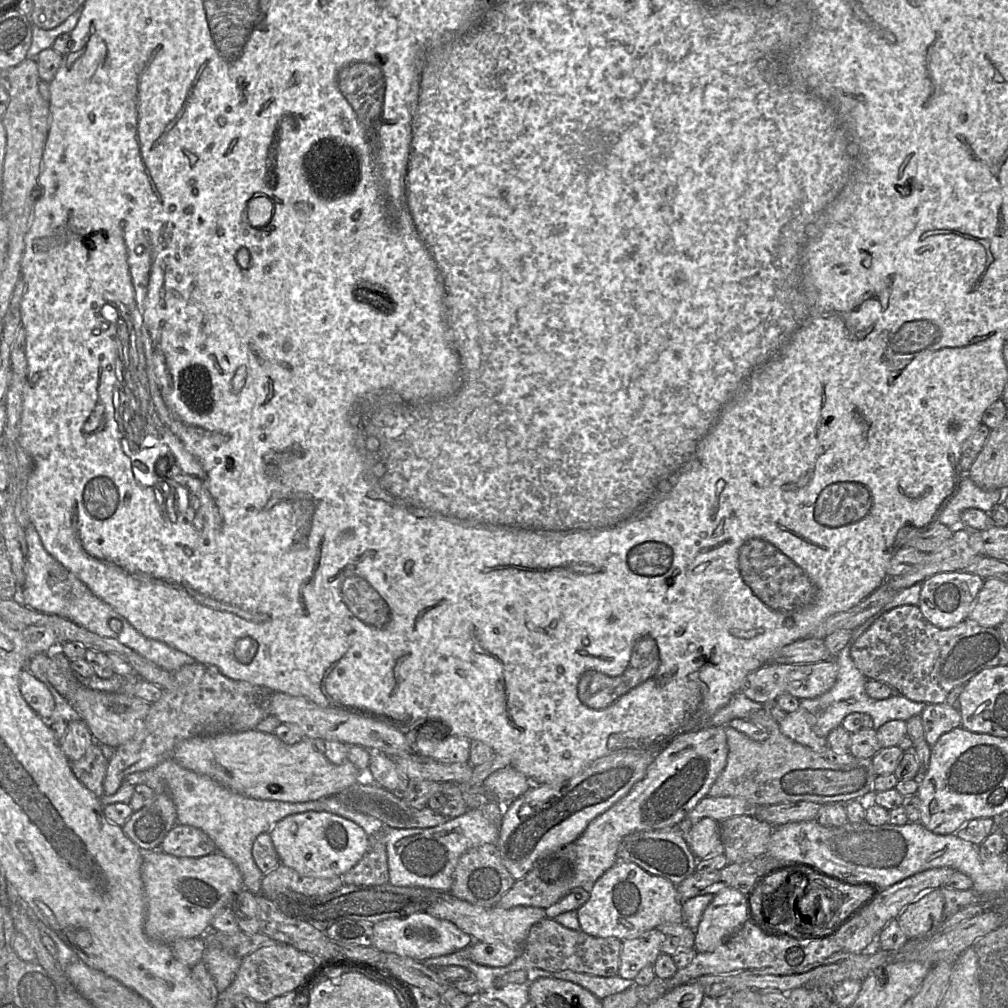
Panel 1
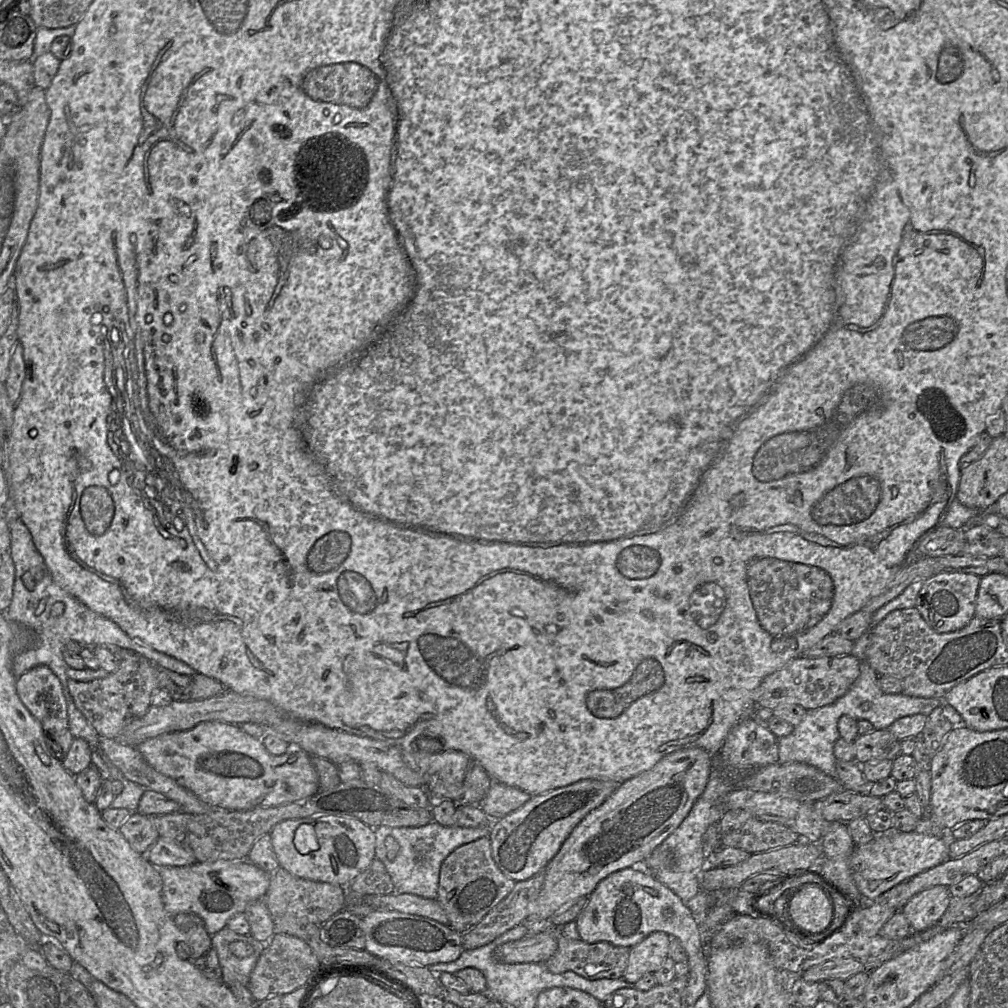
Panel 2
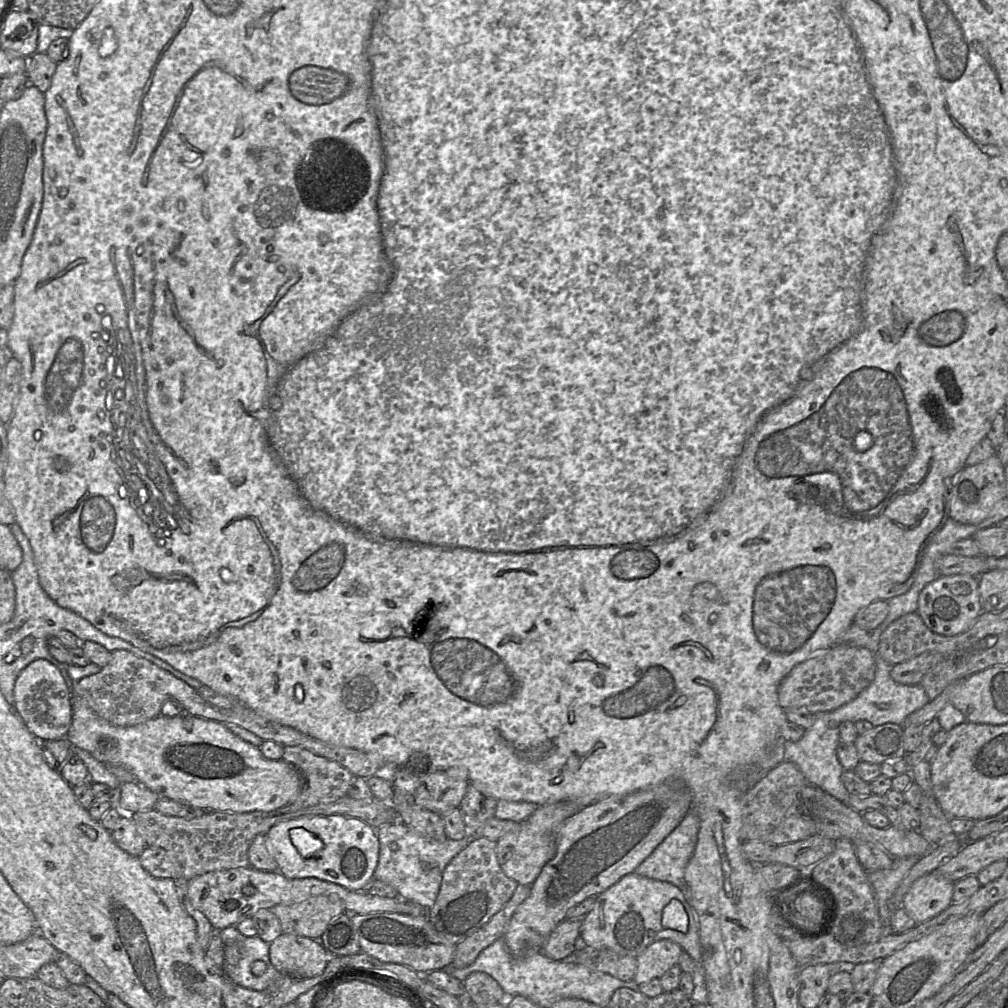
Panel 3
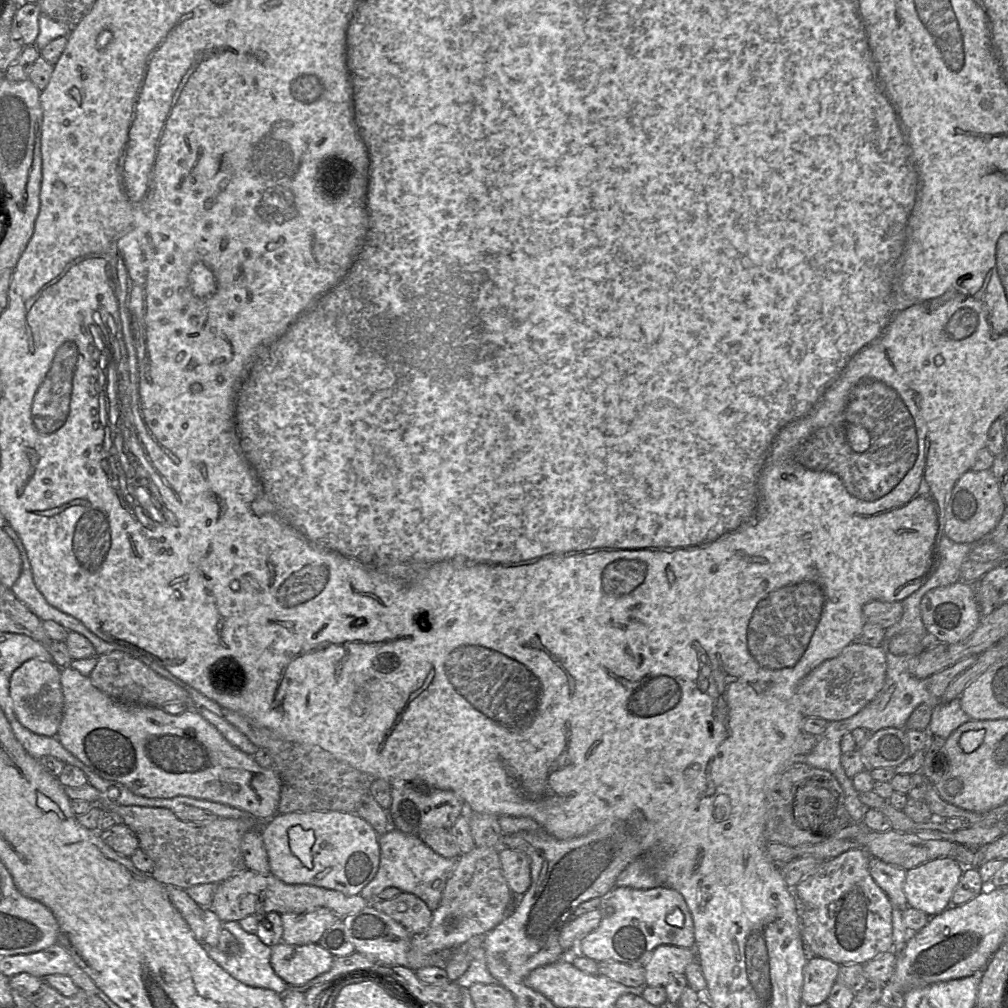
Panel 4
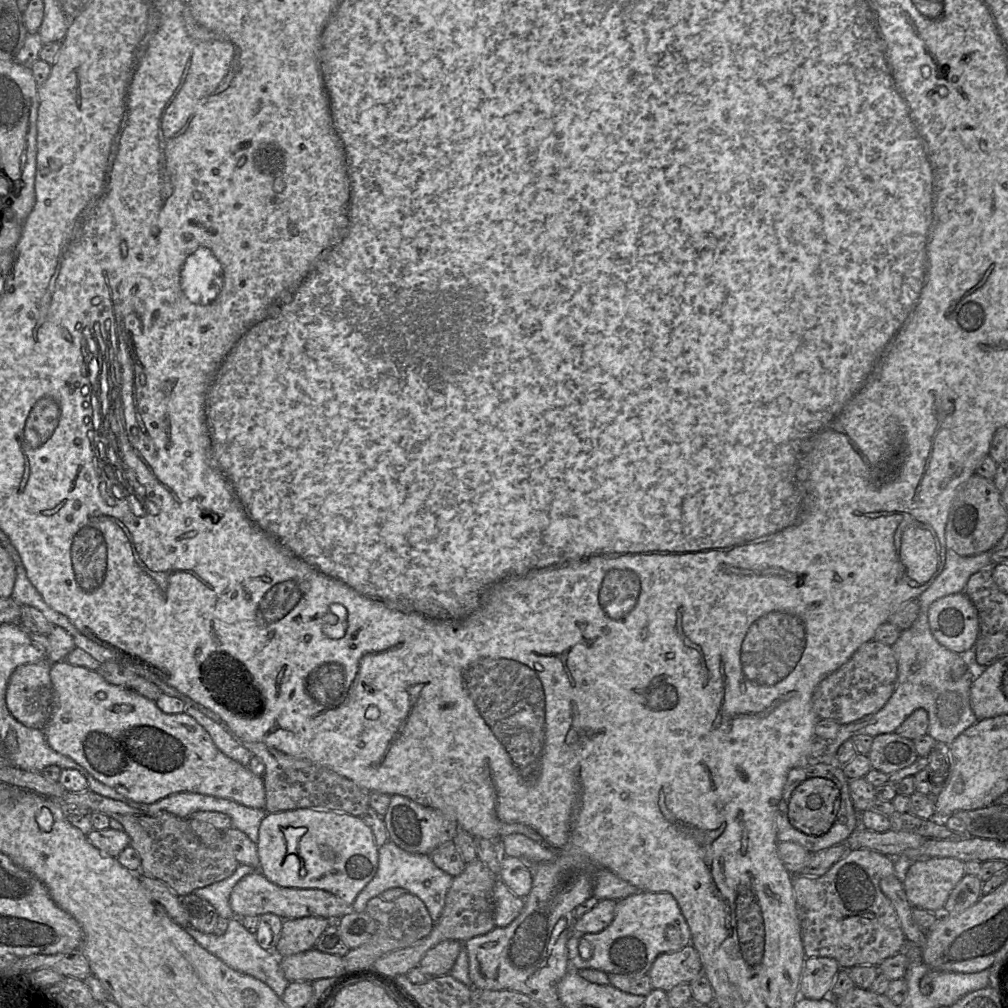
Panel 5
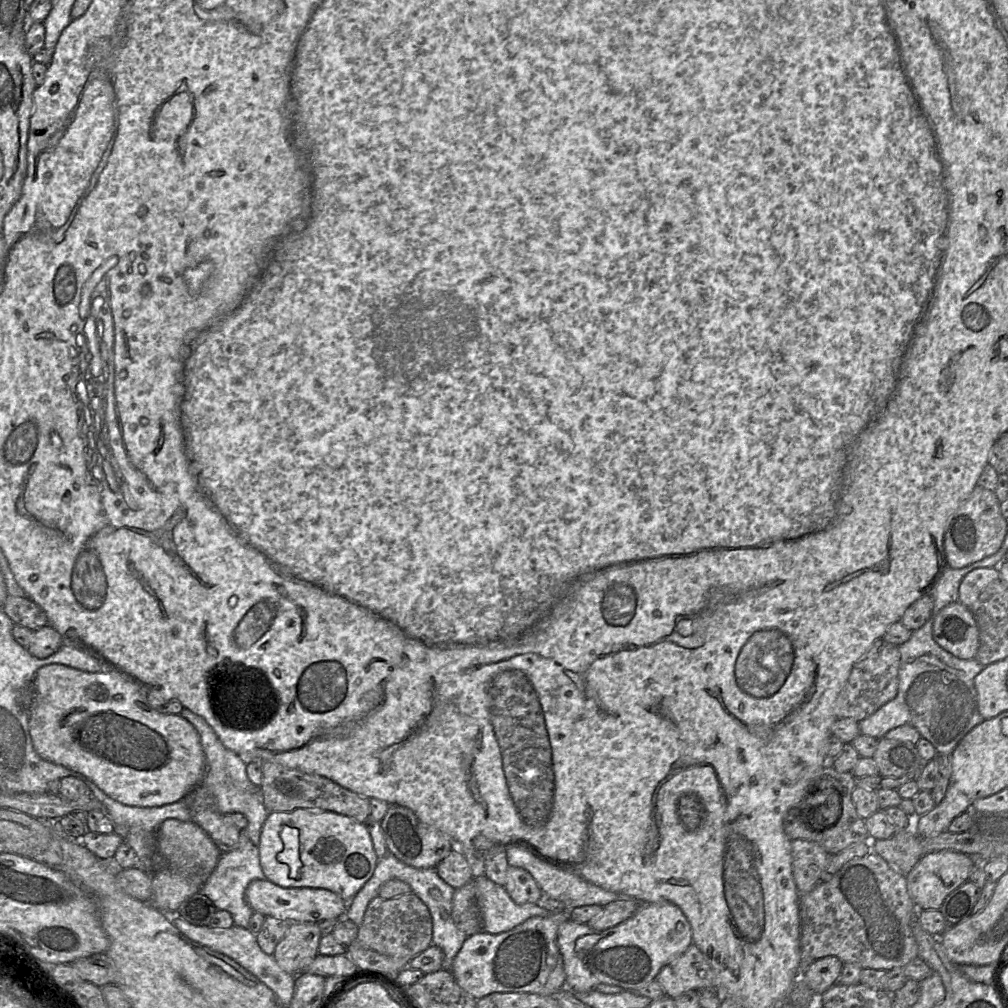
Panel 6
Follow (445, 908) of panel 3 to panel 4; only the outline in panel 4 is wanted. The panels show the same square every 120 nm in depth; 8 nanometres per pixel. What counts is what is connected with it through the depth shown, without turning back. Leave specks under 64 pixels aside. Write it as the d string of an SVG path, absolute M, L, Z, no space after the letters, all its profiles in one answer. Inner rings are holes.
M475 846L470 852L458 857L440 903L432 912L429 927L412 936L412 946L423 954L437 953L453 950L473 936L486 935L506 917L513 899L514 894L502 875L499 851Z

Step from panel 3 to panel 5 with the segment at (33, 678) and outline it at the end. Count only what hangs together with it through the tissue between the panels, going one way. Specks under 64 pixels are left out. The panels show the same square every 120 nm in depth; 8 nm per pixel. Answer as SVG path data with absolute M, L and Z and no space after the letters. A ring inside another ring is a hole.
M47 659L17 667L6 690L6 705L11 715L29 728L43 730L53 713L53 686L50 670L53 663Z

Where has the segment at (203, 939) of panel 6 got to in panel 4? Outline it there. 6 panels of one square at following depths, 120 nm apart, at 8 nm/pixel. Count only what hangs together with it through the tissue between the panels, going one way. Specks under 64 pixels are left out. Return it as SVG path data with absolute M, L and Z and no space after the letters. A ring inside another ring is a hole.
M238 921L223 922L223 927L230 931L240 942L242 950L235 955L226 954L219 950L219 948L209 946L204 941L206 952L216 963L218 963L225 971L227 971L232 977L238 981L252 987L270 989L282 996L287 991L287 984L282 978L280 978L273 970L271 959L271 947L265 945L256 934L246 932Z

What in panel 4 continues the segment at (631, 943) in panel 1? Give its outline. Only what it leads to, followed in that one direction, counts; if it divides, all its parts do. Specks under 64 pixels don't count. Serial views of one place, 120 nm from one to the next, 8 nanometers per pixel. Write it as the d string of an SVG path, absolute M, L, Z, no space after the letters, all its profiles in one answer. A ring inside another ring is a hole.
M659 945L644 966L646 986L663 986L676 974L684 974L686 967L696 960L694 949L673 945Z

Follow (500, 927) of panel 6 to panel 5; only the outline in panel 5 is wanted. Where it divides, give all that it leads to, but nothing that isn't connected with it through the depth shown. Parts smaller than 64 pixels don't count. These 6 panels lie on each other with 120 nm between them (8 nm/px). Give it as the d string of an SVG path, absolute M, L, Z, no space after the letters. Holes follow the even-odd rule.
M497 876L493 890L494 922L505 927L518 917L524 908L525 898L517 897Z

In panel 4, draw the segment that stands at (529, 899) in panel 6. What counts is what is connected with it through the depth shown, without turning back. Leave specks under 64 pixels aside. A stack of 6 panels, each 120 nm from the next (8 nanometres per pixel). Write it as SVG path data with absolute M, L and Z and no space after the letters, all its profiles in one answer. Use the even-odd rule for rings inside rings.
M501 848L499 860L502 875L515 896L522 896L531 885L531 866L528 856L511 848Z

